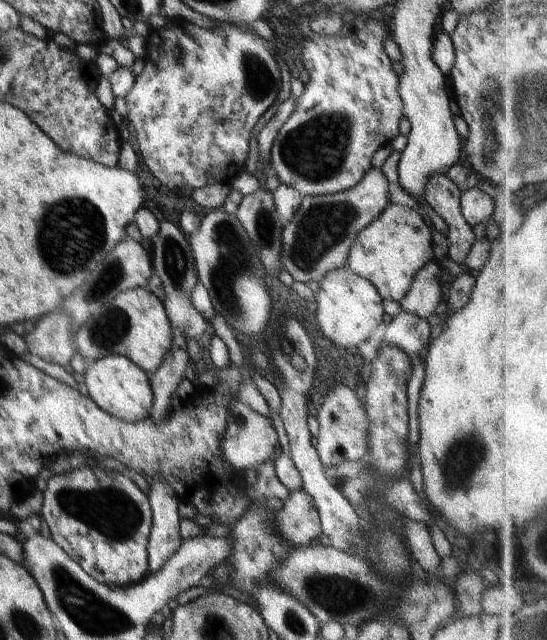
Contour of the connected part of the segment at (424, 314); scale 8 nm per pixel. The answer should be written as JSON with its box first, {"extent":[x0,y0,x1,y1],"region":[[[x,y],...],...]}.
{"extent":[400,259,444,320],"region":[[[436,259],[428,261],[417,271],[407,295],[400,302],[403,311],[426,320],[437,313],[435,309],[443,303],[444,298],[441,290],[441,272]]]}

